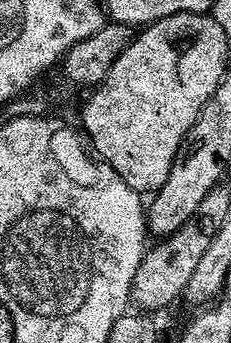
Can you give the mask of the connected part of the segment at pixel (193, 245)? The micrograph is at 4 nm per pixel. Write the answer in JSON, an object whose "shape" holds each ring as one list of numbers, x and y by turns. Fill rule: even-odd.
{"shape":[[190,223,179,227,179,231,175,231,170,237,160,238,158,249,153,247,146,248,145,257,139,263,139,271,135,271,135,279,133,280,133,295,131,298,132,304,141,311,153,311,149,309,165,309,172,303,176,297,180,298,184,294,185,288,188,285,188,280,195,272,195,267,199,264,199,259,207,252,210,234,204,233,197,226,197,223]]}

